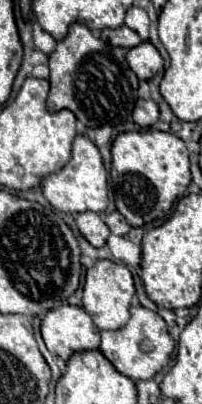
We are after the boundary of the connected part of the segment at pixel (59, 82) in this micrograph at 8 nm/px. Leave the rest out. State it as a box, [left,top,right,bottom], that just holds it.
[48,24,138,130]

